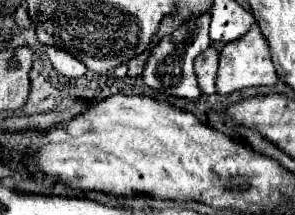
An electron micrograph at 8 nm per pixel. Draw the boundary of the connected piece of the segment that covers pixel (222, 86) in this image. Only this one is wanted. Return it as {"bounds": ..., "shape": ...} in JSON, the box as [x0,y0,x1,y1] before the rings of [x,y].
{"bounds":[216,24,278,94],"shape":[[[256,24],[240,40],[224,44],[224,48],[220,52],[220,66],[218,66],[218,76],[216,76],[218,94],[230,94],[234,90],[242,90],[242,88],[250,88],[250,86],[272,86],[272,84],[276,84],[276,80],[278,80],[278,76],[274,72],[270,48]]]}

